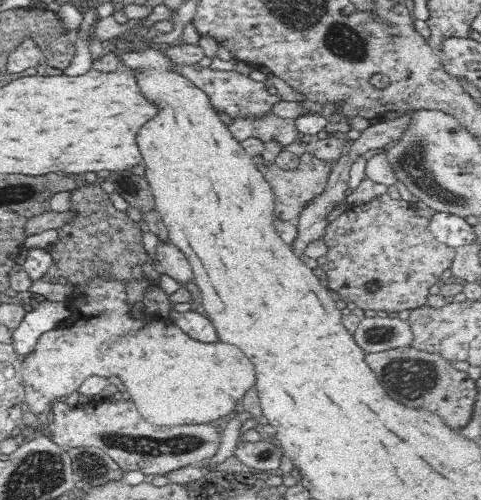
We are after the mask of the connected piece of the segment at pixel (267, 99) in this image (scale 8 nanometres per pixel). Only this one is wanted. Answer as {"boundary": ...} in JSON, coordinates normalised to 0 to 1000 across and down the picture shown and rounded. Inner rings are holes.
{"boundary":[[[383,124],[372,132],[372,144],[376,150],[385,150],[393,162],[401,162],[414,178],[422,178],[441,212],[451,222],[468,222],[480,238],[489,238],[493,230],[516,230],[516,234],[551,230],[582,200],[582,192],[553,174],[547,164],[526,162],[518,152],[489,146],[489,142],[443,142],[435,134],[414,134],[407,126],[395,130],[391,124]]]}

